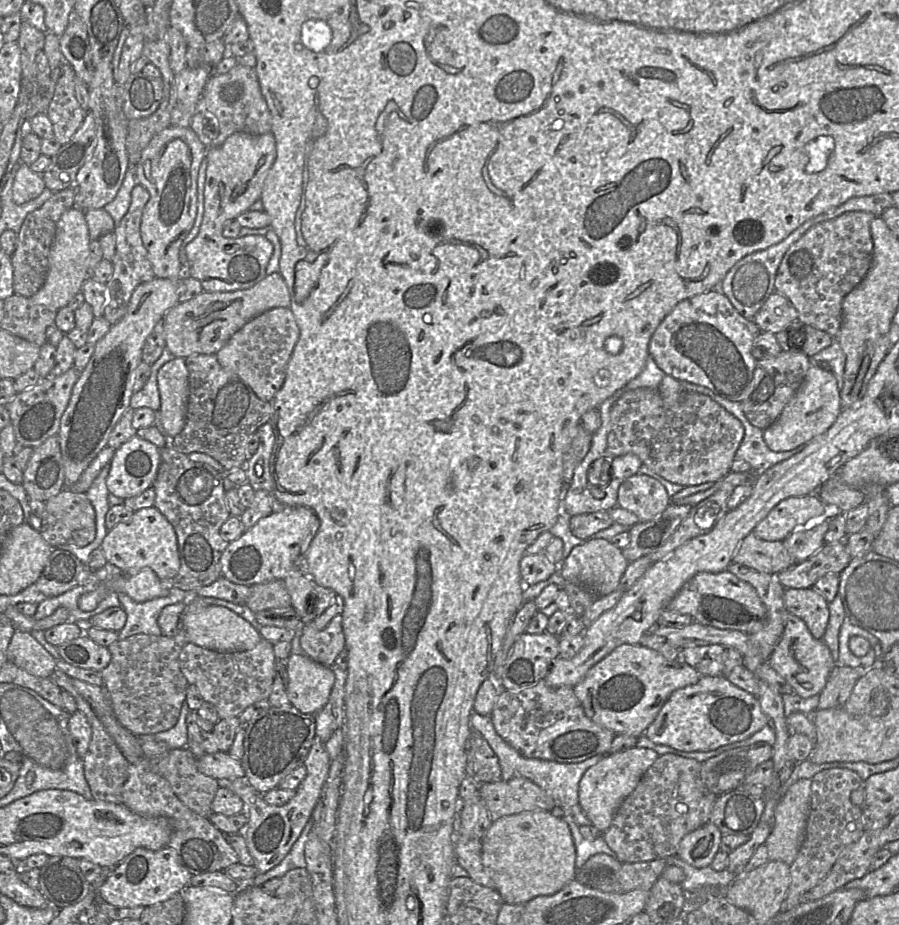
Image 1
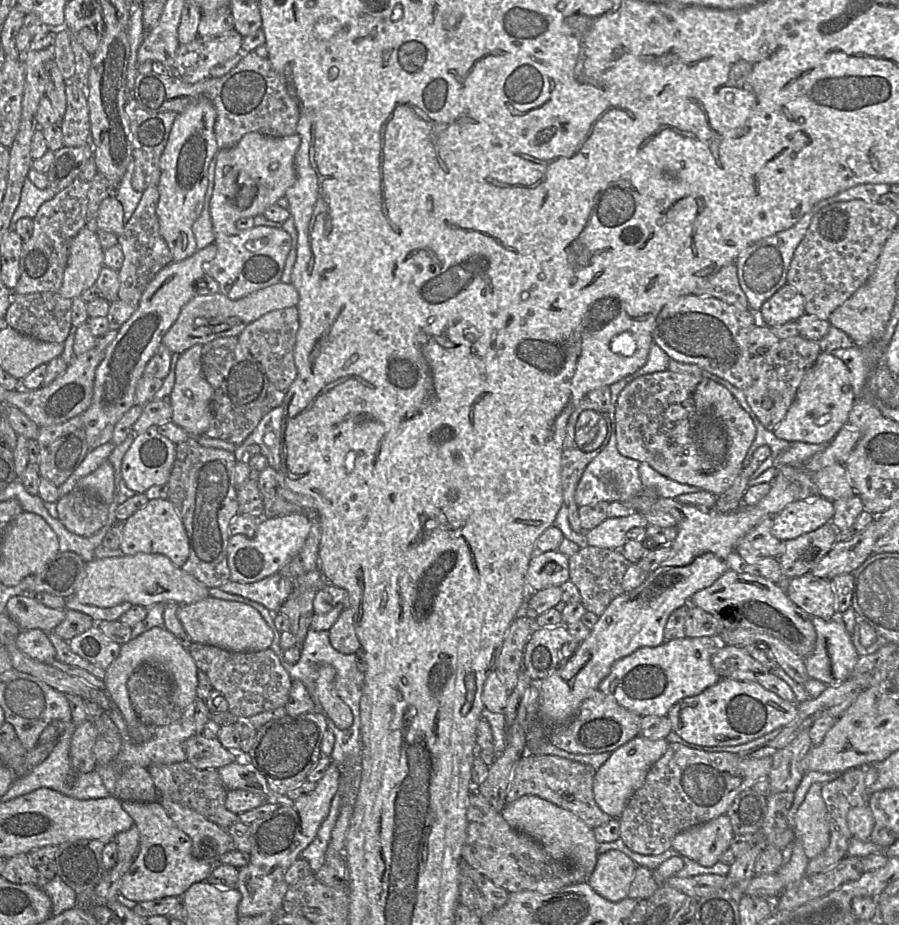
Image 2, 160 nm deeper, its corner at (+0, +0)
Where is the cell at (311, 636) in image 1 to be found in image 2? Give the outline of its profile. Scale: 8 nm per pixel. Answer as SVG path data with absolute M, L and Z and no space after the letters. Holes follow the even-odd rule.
M345 607L328 632L330 644L338 652L354 654L360 651L361 645L355 632L354 611L351 607Z

